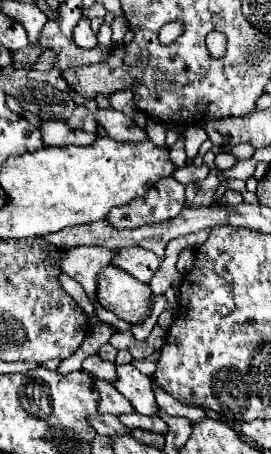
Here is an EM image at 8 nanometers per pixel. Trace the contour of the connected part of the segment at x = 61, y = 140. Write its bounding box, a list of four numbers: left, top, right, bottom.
[38,120,96,146]

